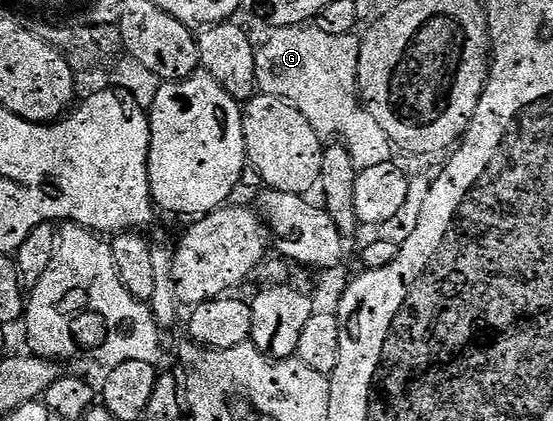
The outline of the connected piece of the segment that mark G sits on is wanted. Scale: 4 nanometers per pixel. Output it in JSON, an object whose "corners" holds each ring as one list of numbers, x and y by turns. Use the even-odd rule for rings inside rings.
{"corners":[[315,24,273,27,269,32,262,46,260,44,255,49,256,80,259,93,288,99,308,120,308,124,312,126,312,130,318,137,330,140,332,136,340,136,339,139,352,156,355,169,367,170,383,161,389,161,392,156,390,155,391,145,384,141,385,134,380,124,365,107,360,97,358,72,360,48,362,47,361,37,355,33,329,34,318,29]]}

